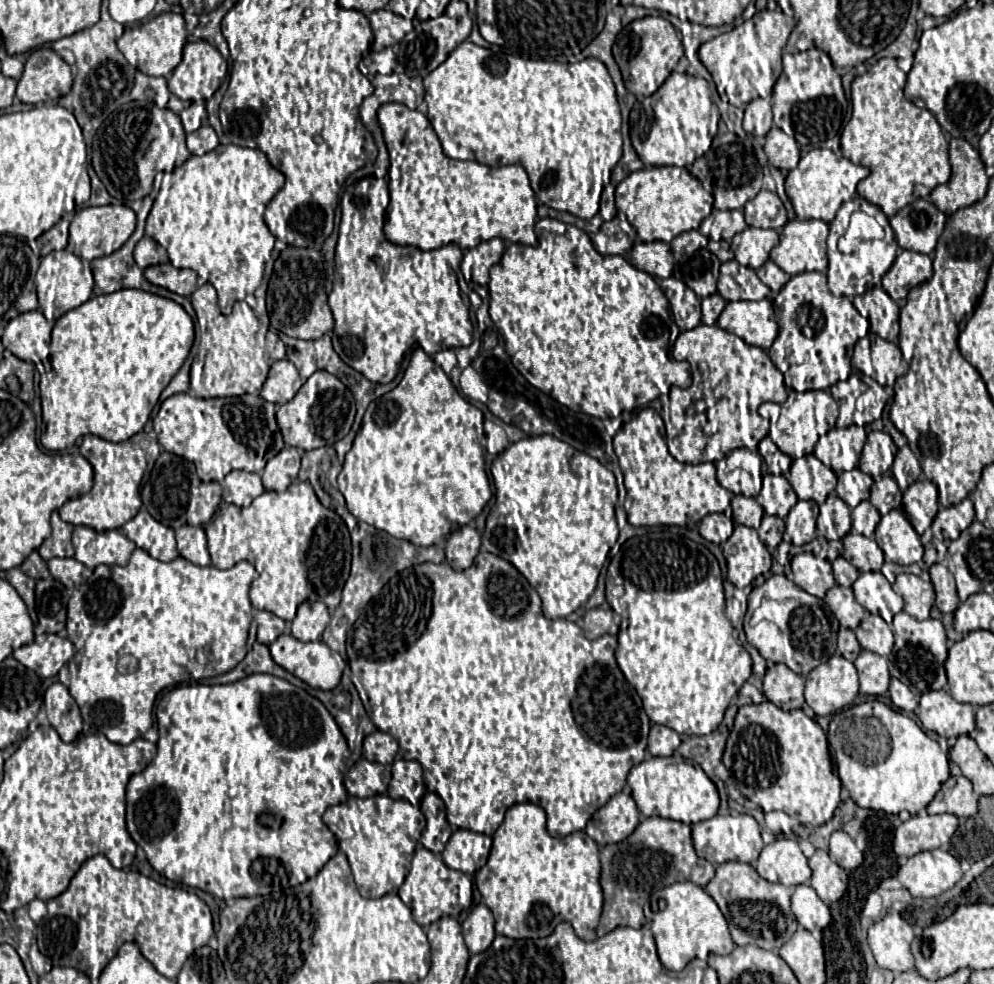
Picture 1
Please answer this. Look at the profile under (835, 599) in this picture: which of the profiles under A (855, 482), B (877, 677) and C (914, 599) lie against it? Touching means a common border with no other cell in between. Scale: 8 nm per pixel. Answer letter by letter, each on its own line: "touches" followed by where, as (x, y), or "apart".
A: apart
B: apart
C: apart

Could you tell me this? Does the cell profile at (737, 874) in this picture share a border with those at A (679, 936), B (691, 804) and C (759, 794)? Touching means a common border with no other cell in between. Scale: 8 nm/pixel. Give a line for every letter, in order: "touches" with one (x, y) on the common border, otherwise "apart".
A: touches (721, 913)
B: apart
C: apart

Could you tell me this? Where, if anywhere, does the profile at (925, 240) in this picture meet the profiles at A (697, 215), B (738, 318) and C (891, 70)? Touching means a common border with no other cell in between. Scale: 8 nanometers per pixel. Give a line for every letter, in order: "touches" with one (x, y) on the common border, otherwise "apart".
A: apart
B: apart
C: touches (909, 203)

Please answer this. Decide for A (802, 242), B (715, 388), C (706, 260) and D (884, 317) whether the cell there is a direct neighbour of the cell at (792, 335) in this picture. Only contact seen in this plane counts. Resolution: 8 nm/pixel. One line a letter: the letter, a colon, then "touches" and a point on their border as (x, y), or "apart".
A: touches (808, 270)
B: touches (779, 369)
C: apart
D: touches (861, 314)

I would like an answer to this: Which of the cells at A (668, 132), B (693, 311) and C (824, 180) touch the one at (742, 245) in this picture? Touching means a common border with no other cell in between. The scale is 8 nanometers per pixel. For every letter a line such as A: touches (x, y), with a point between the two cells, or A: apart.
A: apart
B: apart
C: apart

